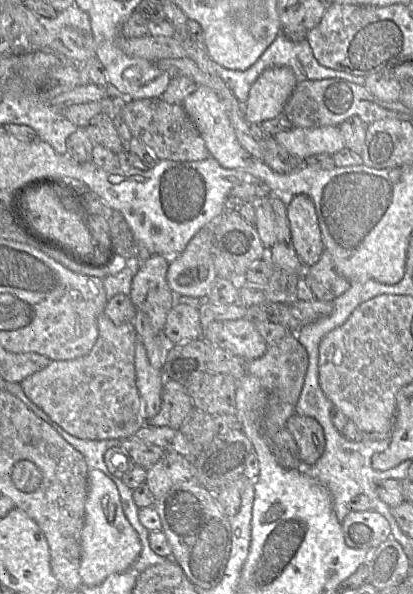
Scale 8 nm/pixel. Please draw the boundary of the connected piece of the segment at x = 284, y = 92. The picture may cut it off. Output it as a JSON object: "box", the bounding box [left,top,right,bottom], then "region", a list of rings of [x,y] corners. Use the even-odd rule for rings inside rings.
{"box":[243,67,297,124],"region":[[[290,67],[266,69],[252,85],[243,106],[245,120],[249,124],[261,124],[283,112],[284,106],[297,85]]]}

